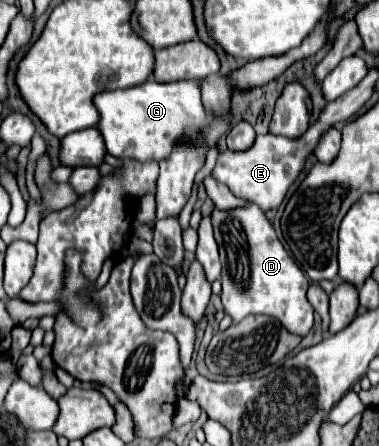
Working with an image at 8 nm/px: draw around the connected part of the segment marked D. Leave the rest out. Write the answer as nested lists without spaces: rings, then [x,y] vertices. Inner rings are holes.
[[[257,204],[229,212],[213,210],[213,228],[223,264],[221,302],[225,314],[229,314],[233,322],[241,322],[247,314],[267,314],[279,318],[289,332],[305,336],[313,326],[313,306],[305,296],[309,280],[277,238],[265,212]]]

